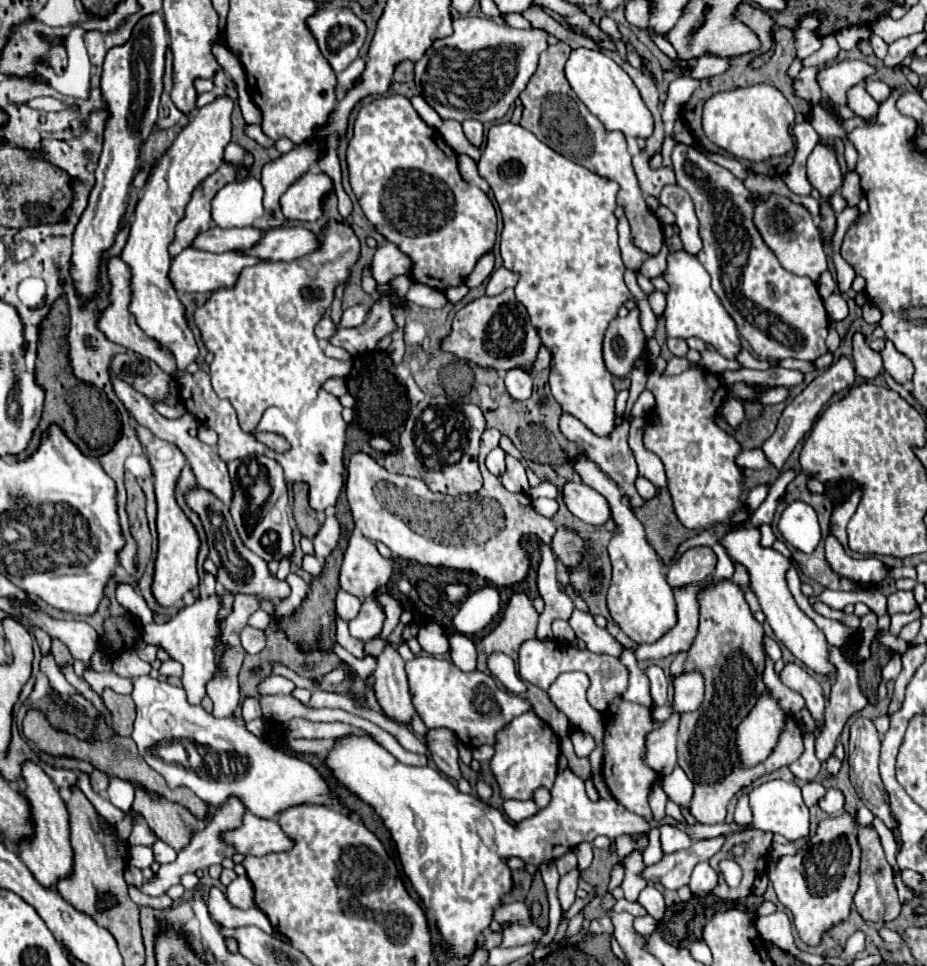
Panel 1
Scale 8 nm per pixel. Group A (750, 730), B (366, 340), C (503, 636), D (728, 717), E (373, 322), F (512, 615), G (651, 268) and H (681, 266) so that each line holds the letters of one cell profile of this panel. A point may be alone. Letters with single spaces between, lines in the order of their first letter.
A
B E
C F
D
G
H

